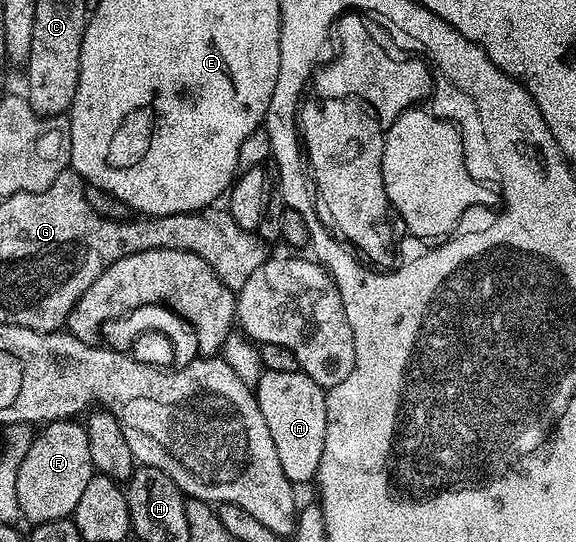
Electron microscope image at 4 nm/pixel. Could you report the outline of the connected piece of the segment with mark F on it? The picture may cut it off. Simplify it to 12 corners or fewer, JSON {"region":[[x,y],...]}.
{"region":[[47,421],[16,471],[29,525],[71,517],[94,469],[87,427]]}

